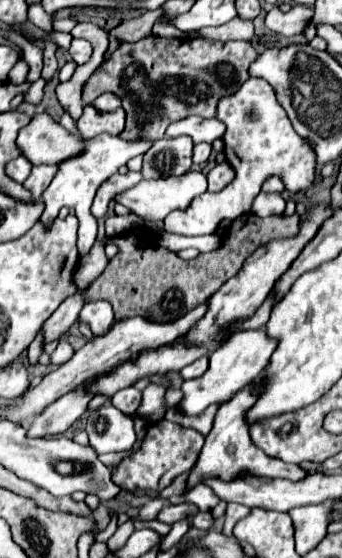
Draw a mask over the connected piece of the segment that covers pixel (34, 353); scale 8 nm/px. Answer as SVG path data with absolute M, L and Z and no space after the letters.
M41 333L35 337L33 345L29 345L29 349L27 349L27 353L29 353L29 365L31 365L31 367L35 367L35 365L39 363L39 357L41 357L41 353L43 353L43 349L41 349L39 345L41 345Z

